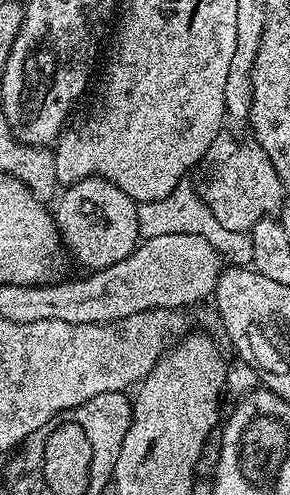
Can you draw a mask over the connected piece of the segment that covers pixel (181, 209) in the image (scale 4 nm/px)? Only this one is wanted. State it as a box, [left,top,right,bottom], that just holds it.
[137,178,253,267]

